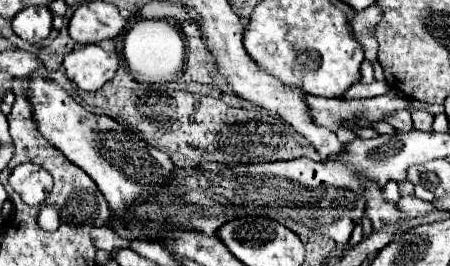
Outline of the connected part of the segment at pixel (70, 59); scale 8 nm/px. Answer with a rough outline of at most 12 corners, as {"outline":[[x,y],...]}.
{"outline":[[82,45],[64,57],[70,81],[98,91],[118,69],[116,51]]}

